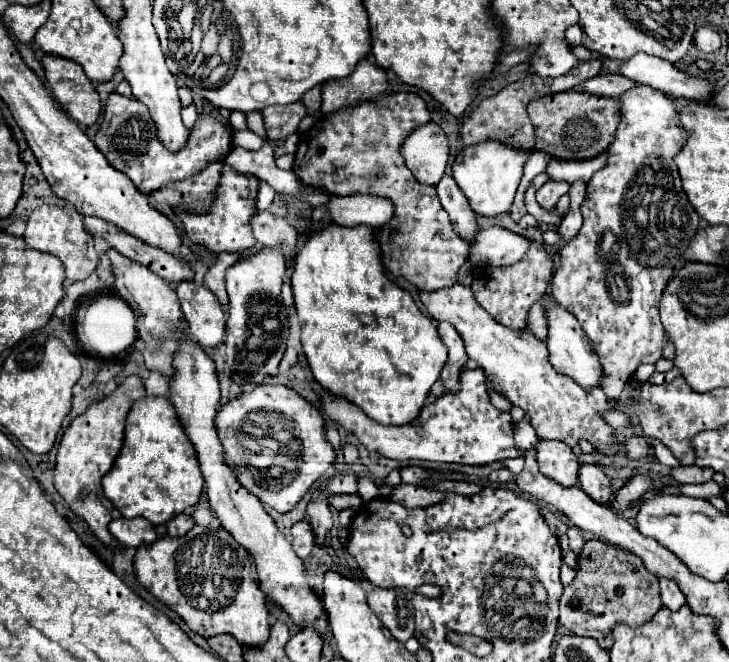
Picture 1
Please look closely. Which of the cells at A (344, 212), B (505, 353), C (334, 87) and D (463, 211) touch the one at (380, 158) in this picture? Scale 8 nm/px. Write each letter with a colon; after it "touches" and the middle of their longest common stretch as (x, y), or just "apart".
A: touches (376, 195)
B: touches (438, 289)
C: touches (354, 104)
D: touches (449, 218)

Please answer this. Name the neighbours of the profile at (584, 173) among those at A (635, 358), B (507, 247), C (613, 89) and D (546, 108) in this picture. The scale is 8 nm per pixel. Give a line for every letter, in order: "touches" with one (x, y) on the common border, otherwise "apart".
A: touches (599, 169)
B: apart
C: apart
D: touches (578, 159)

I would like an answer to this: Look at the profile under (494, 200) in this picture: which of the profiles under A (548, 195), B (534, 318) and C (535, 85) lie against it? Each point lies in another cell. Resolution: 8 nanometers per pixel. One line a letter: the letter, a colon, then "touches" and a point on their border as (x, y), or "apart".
A: apart
B: apart
C: touches (511, 145)

